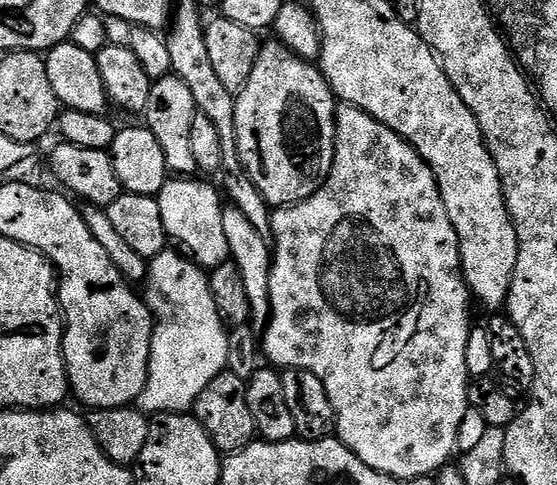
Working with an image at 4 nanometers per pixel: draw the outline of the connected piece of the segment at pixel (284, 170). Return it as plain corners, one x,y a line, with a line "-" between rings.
278,42
264,43
259,49
259,57
253,66
253,74
249,74
249,82
239,91
235,98
235,129
237,130
237,150
239,151
239,164
243,176
253,182
260,196
263,197
263,203
276,208
290,208
292,204
300,204
301,201
307,200
318,190
327,180
333,166
335,157
335,110
337,107
337,97
332,92
331,87
327,85
327,80
323,77
322,71
314,63
303,60
295,56
287,49
284,44

